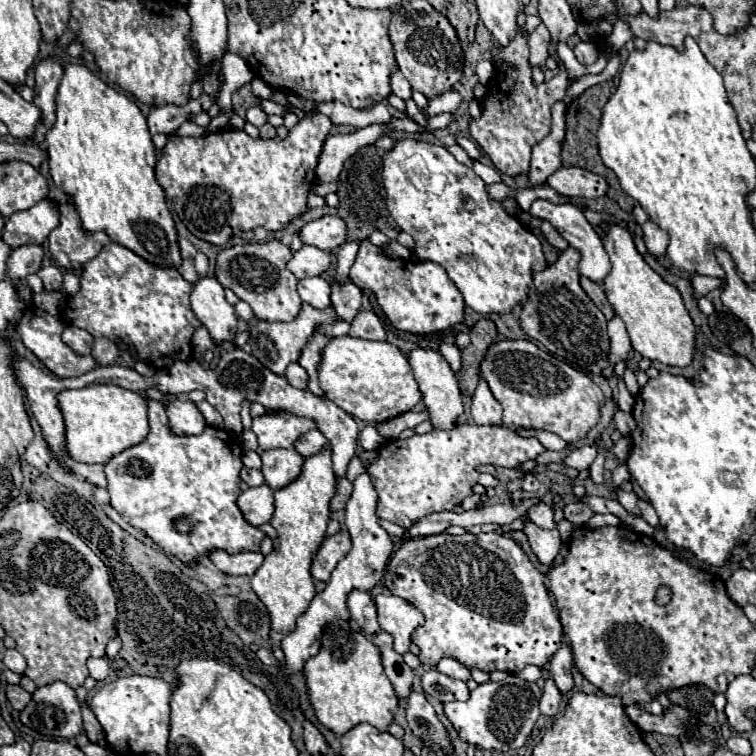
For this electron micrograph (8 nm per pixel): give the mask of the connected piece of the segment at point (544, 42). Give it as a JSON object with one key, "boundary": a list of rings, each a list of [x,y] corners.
{"boundary":[[[543,23],[529,35],[529,63],[533,67],[545,69],[549,41],[551,41],[551,35],[549,35],[549,31],[547,31],[547,27]]]}

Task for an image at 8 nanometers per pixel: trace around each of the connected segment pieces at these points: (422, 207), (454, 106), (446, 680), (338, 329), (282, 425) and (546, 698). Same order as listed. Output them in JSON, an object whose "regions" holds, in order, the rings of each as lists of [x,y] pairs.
{"regions":[[[[401,137],[393,149],[383,155],[381,179],[385,187],[385,203],[389,215],[401,231],[409,233],[415,241],[411,253],[421,261],[433,261],[443,265],[449,279],[457,285],[463,301],[469,309],[489,313],[511,313],[515,305],[523,305],[529,299],[531,279],[537,271],[547,267],[541,241],[527,231],[513,215],[509,215],[499,201],[493,201],[487,193],[487,185],[475,171],[459,163],[445,147],[431,145],[419,139]]],[[[451,89],[451,91],[447,91],[447,93],[443,93],[443,95],[435,97],[435,99],[431,99],[431,101],[429,101],[429,107],[427,107],[423,113],[425,113],[427,117],[433,117],[433,115],[445,113],[445,111],[455,113],[455,111],[461,107],[461,101],[463,101],[463,97],[459,95],[459,91]]],[[[429,669],[423,673],[421,677],[421,685],[423,691],[443,703],[447,701],[467,701],[469,699],[469,689],[463,681],[447,677],[443,673],[439,673],[437,669]]],[[[337,321],[337,323],[333,323],[333,325],[323,325],[323,323],[319,323],[319,325],[315,325],[315,331],[323,331],[325,335],[329,333],[329,335],[339,337],[339,335],[347,335],[347,333],[349,333],[349,323],[347,323],[347,321]]],[[[285,409],[255,417],[251,427],[251,431],[257,435],[257,441],[259,441],[257,453],[263,453],[275,447],[293,447],[295,439],[299,439],[311,429],[317,429],[315,421],[307,417],[299,417]]],[[[547,679],[547,681],[545,681],[539,709],[541,709],[541,713],[547,715],[547,717],[555,717],[555,715],[559,713],[559,709],[561,709],[561,693],[559,693],[559,689],[555,687],[555,681],[553,681],[553,679]]]]}

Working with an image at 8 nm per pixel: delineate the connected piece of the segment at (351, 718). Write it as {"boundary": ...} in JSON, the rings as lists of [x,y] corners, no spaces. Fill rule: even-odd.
{"boundary":[[[333,623],[323,631],[321,649],[317,657],[311,657],[305,663],[303,671],[315,717],[337,737],[359,723],[369,723],[377,731],[387,731],[393,723],[399,699],[383,671],[379,649],[367,637],[353,631],[347,623]]]}

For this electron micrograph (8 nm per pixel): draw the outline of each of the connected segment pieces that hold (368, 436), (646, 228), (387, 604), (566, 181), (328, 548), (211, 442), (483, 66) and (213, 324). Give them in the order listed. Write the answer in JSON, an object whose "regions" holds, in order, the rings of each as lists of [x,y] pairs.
{"regions":[[[[365,427],[361,433],[359,433],[359,445],[363,447],[363,449],[377,449],[377,447],[381,447],[385,443],[385,439],[377,433],[377,429],[375,427]]],[[[645,221],[645,223],[641,225],[641,229],[643,229],[643,241],[645,241],[647,251],[649,251],[655,259],[661,259],[661,257],[665,255],[667,245],[669,245],[667,233],[665,233],[659,225],[655,225],[653,221]]],[[[381,593],[373,597],[377,607],[377,621],[379,627],[393,635],[395,639],[395,651],[407,653],[411,643],[411,633],[423,625],[423,613],[415,609],[411,603],[407,603],[401,597],[395,597],[391,593]]],[[[573,167],[573,175],[551,175],[547,185],[565,197],[595,199],[607,193],[607,181],[591,171]]],[[[341,529],[339,533],[327,537],[323,541],[323,545],[317,551],[317,557],[313,559],[313,567],[311,567],[311,575],[317,581],[325,581],[331,577],[331,571],[337,567],[337,563],[349,553],[351,549],[351,537],[347,529]]],[[[149,401],[149,421],[151,421],[151,431],[145,437],[145,441],[121,451],[105,465],[111,507],[119,515],[129,517],[129,523],[135,529],[141,529],[155,545],[175,555],[179,561],[183,561],[189,567],[195,565],[201,557],[217,549],[231,551],[231,553],[259,551],[265,533],[259,527],[247,523],[237,507],[237,497],[241,495],[239,471],[243,467],[241,463],[243,449],[239,439],[223,429],[215,429],[209,425],[201,435],[193,435],[193,437],[171,435],[165,407],[157,401]]],[[[481,61],[481,63],[477,65],[477,75],[479,75],[481,85],[487,85],[487,83],[493,79],[493,75],[495,75],[493,63],[491,63],[491,61]]],[[[201,277],[193,285],[191,309],[201,325],[209,329],[211,341],[215,345],[233,341],[237,331],[237,315],[233,311],[233,305],[227,303],[225,291],[217,279]]]]}

